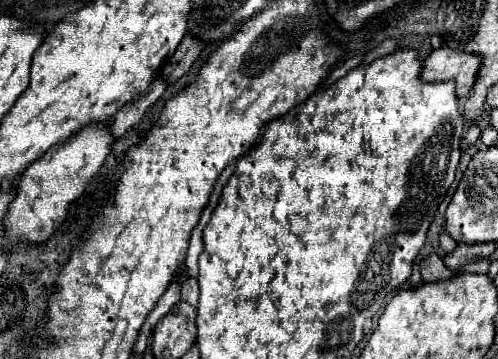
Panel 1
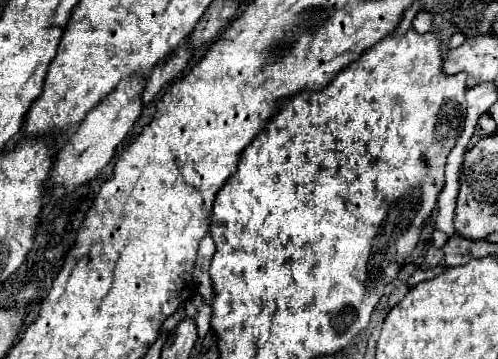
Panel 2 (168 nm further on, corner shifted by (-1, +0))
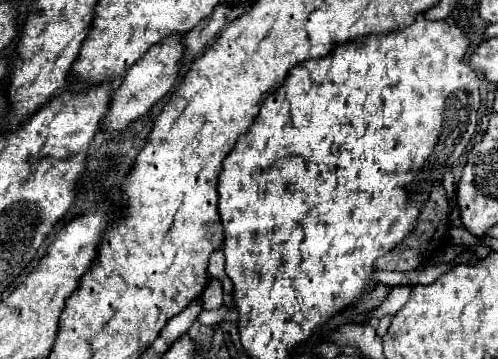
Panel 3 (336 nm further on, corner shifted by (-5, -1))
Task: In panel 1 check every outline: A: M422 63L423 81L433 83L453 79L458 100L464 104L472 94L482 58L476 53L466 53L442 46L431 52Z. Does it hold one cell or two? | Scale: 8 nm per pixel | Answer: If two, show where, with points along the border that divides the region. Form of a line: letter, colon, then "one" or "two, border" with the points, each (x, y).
A: one

